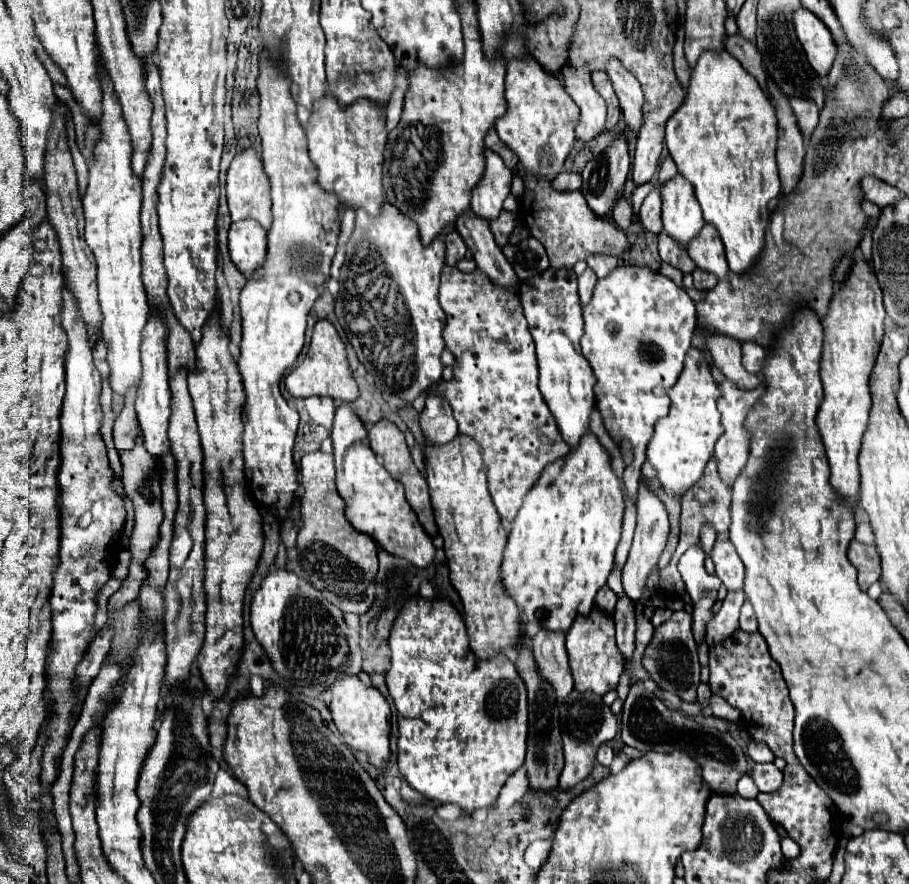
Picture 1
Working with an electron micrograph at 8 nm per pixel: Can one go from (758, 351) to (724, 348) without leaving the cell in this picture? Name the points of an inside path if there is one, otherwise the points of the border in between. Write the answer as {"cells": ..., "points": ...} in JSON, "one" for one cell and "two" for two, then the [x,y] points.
{"cells":"two","points":[[741,345],[742,366],[744,366],[744,368],[750,374],[761,376]]}

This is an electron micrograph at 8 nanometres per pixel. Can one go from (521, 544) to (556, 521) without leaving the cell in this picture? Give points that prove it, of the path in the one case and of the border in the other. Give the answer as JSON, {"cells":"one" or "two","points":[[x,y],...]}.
{"cells":"one","points":[[538,533]]}

